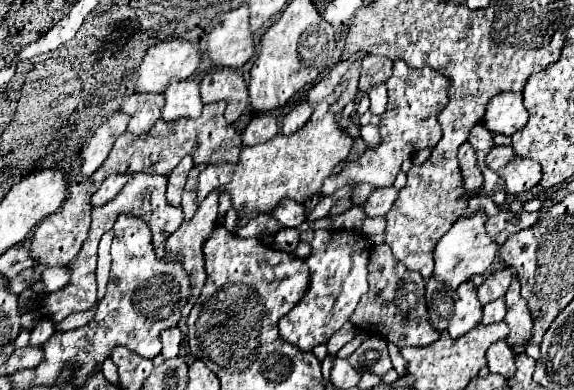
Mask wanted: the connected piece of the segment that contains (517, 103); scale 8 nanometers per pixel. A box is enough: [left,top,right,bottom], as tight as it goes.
[485,92,527,136]

